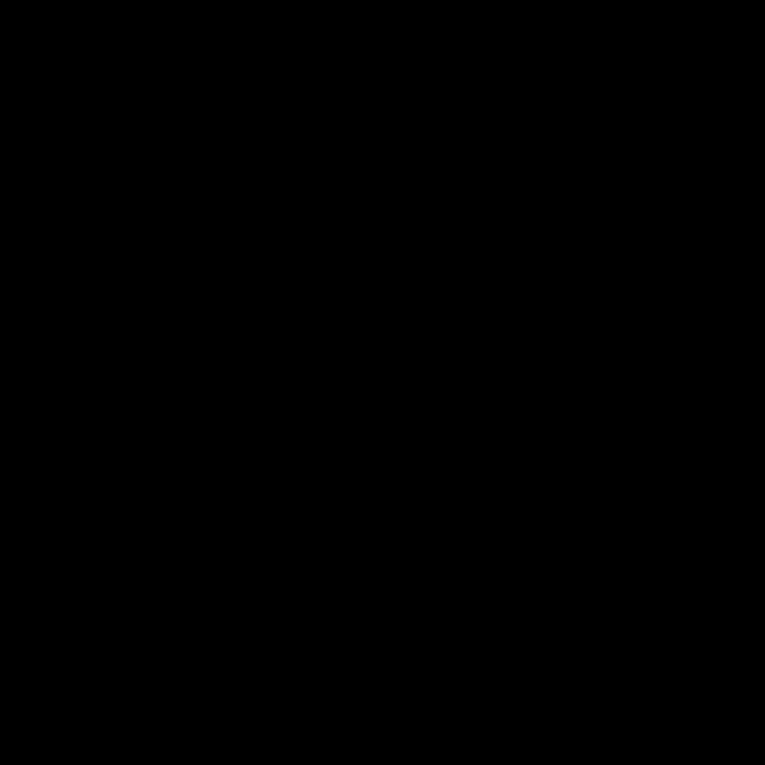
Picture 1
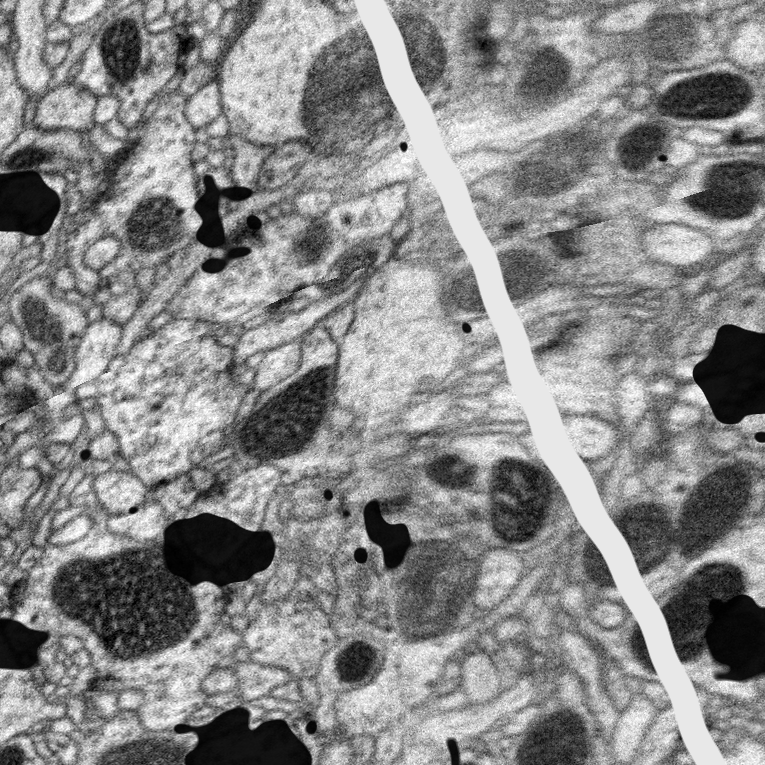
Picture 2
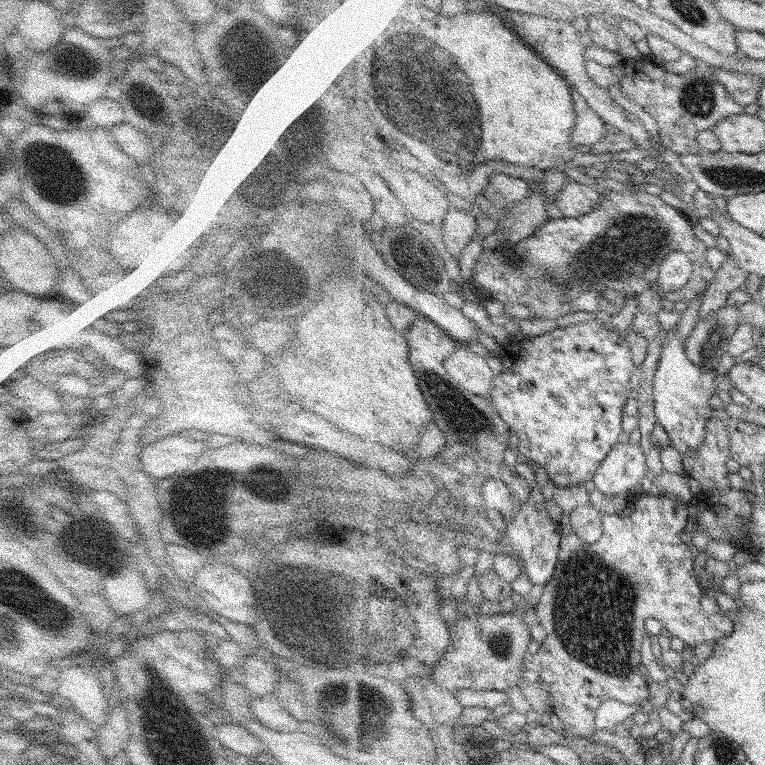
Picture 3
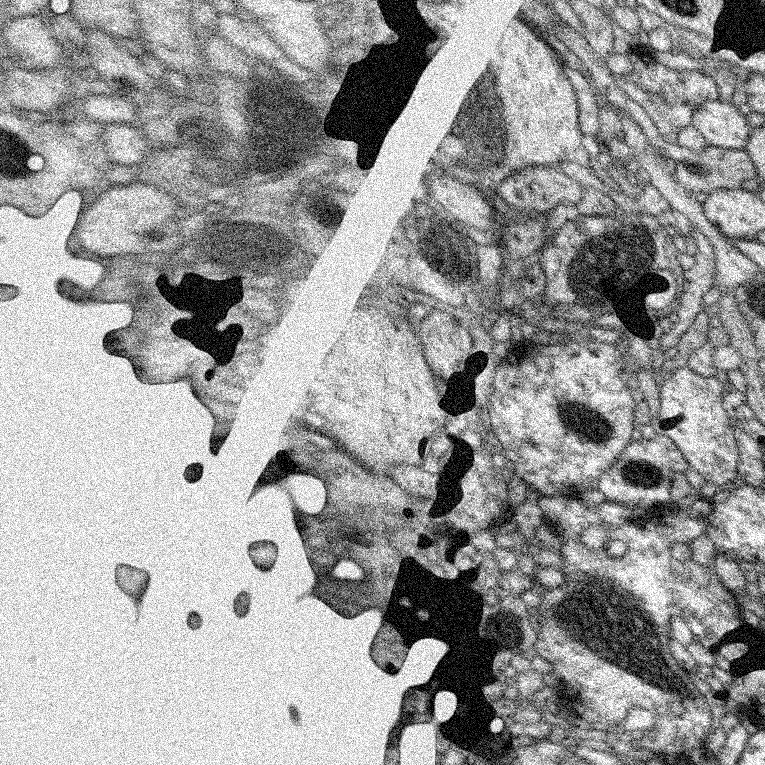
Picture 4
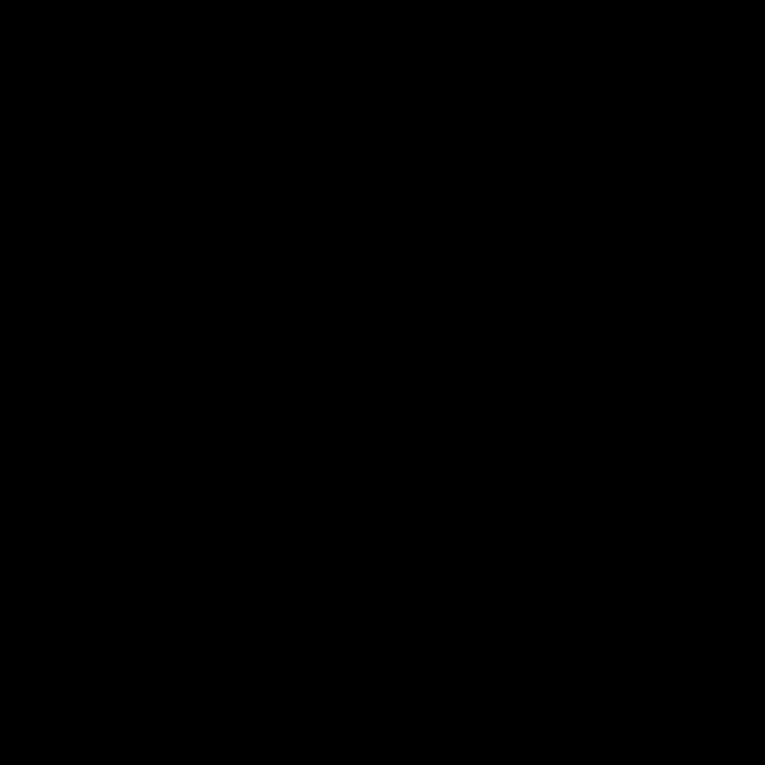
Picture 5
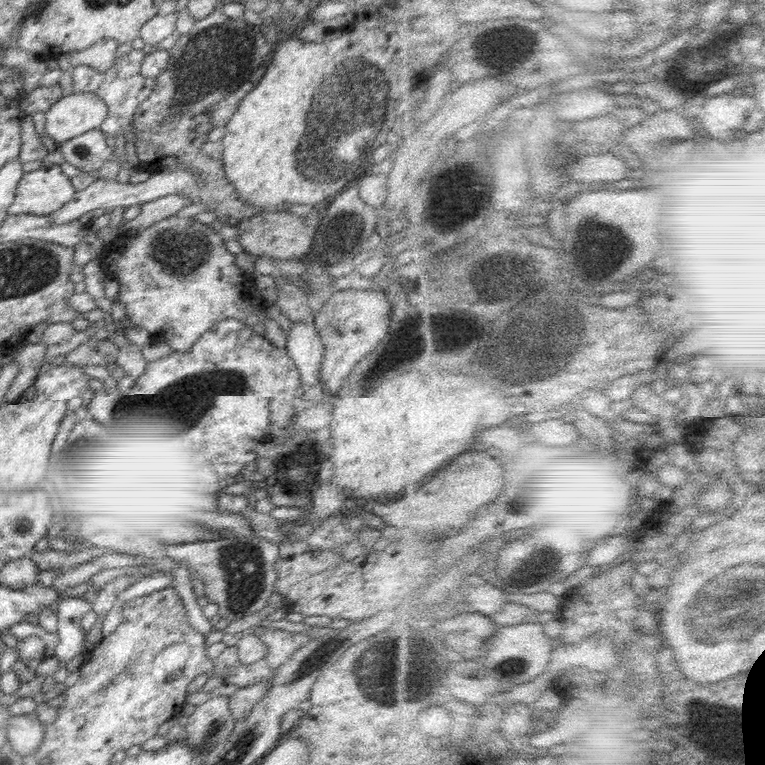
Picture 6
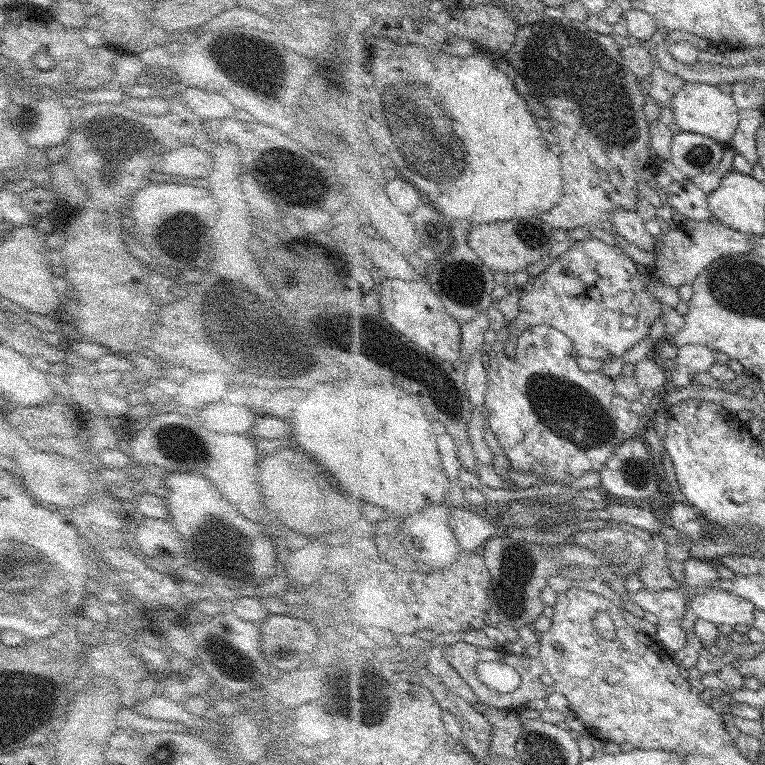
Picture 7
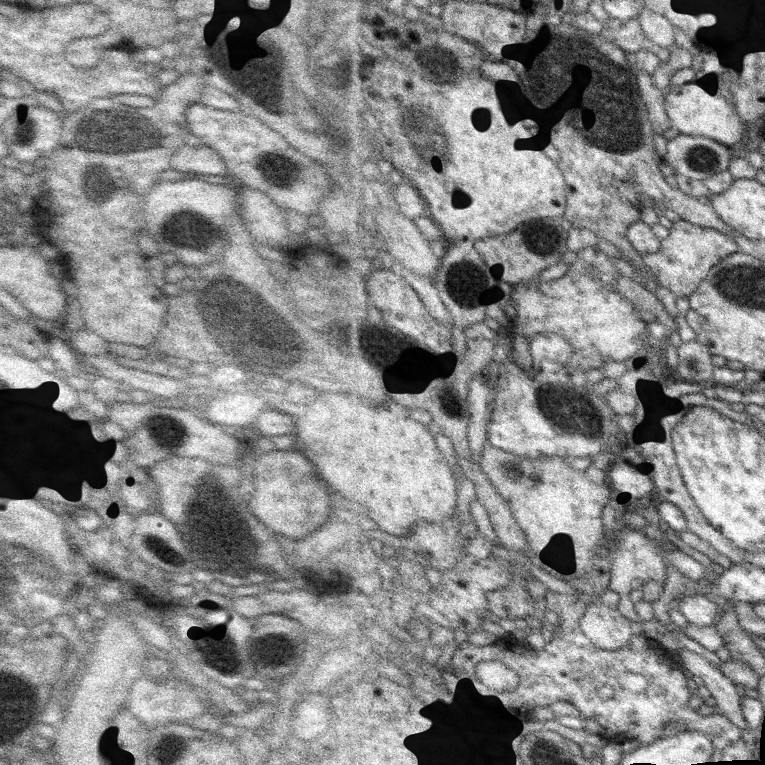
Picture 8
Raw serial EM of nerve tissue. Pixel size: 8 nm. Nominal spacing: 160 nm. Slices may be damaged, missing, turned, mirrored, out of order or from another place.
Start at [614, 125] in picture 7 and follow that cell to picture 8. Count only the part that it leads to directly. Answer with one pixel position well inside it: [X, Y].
[587, 101]

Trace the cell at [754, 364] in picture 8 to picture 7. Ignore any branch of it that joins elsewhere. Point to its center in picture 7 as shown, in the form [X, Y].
[744, 305]

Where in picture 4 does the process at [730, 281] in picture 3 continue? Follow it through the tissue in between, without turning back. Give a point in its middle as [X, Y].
[697, 335]

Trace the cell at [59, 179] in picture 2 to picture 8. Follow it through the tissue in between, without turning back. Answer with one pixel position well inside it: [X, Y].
[748, 206]

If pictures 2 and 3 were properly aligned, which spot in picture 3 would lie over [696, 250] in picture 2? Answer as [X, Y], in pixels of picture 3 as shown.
[111, 257]

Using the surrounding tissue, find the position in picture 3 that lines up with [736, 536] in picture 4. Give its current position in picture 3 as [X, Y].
[704, 530]

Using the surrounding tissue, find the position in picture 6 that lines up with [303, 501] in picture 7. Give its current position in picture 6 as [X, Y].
[463, 502]

